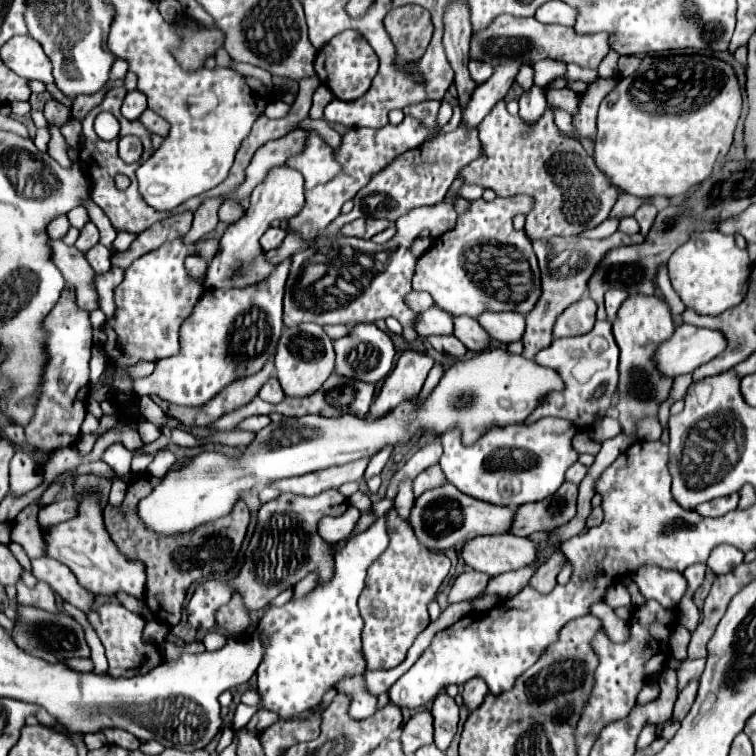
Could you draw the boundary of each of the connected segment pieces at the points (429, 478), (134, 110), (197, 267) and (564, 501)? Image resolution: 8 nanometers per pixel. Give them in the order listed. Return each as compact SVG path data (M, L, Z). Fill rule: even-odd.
M437 464L431 466L431 468L427 468L427 470L423 470L423 472L413 480L413 492L415 492L415 498L417 498L421 492L429 490L429 488L441 486L443 482L445 482L445 476L443 476L443 472L441 472L441 468L439 468Z
M133 90L133 92L129 92L125 96L123 106L121 106L121 114L127 120L137 120L145 110L147 110L147 98L145 98L145 94L141 94L139 90Z
M189 256L187 260L185 260L185 268L189 270L189 274L193 274L193 276L201 276L203 272L205 272L205 262L201 260L201 258L197 258L197 256Z
M565 482L549 498L519 506L509 532L517 536L531 536L533 532L551 532L567 524L575 516L577 488L579 486L573 482Z

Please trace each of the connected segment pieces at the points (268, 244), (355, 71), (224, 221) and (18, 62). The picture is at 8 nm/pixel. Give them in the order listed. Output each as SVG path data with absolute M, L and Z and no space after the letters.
M269 228L269 230L263 234L263 238L261 238L261 246L263 246L263 250L267 252L267 250L277 248L277 246L283 242L285 234L287 234L287 232L285 232L283 228Z
M345 30L343 34L335 36L333 42L329 42L319 50L315 60L317 76L339 100L355 100L363 96L369 90L371 80L377 74L377 68L379 68L377 54L369 46L369 42L363 36L359 36L355 30Z
M229 200L229 202L221 204L221 208L219 208L219 222L216 229L203 238L220 239L226 228L235 222L235 220L239 220L241 216L243 216L243 208L241 208L239 202L231 202L231 200Z
M13 36L1 48L1 60L21 78L25 80L41 80L55 100L71 108L72 101L54 84L53 64L49 56L43 52L41 44L31 36Z

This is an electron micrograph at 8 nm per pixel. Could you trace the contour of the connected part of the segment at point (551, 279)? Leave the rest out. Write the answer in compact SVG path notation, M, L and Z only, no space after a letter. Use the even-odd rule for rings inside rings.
M619 230L611 234L609 238L603 240L591 240L591 238L547 238L547 240L531 240L535 256L539 260L541 268L541 284L543 284L543 294L537 302L537 306L527 314L527 330L521 338L523 342L523 354L525 358L533 358L539 350L547 348L553 340L553 326L559 314L567 310L573 302L577 302L585 292L587 292L587 280L591 278L595 266L601 262L603 254L613 250L615 246L631 246L631 244L641 244L645 238L641 234L629 236L621 234Z

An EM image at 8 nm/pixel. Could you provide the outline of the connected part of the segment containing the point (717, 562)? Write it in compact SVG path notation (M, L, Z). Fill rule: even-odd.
M721 544L711 552L711 556L707 560L707 566L715 574L729 574L729 570L739 566L741 562L743 562L743 552L741 550L737 550L735 546L729 546L729 544Z

